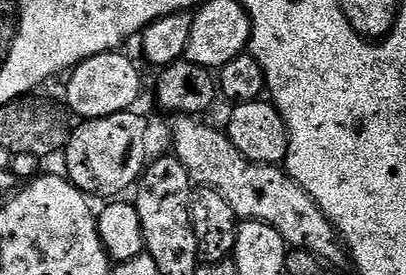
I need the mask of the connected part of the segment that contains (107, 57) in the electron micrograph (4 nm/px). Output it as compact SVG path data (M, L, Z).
M109 51L96 57L88 57L69 72L70 80L66 83L64 103L74 115L79 115L79 120L99 119L131 110L135 106L134 102L141 97L142 75L138 72L137 65L122 54L118 51Z

